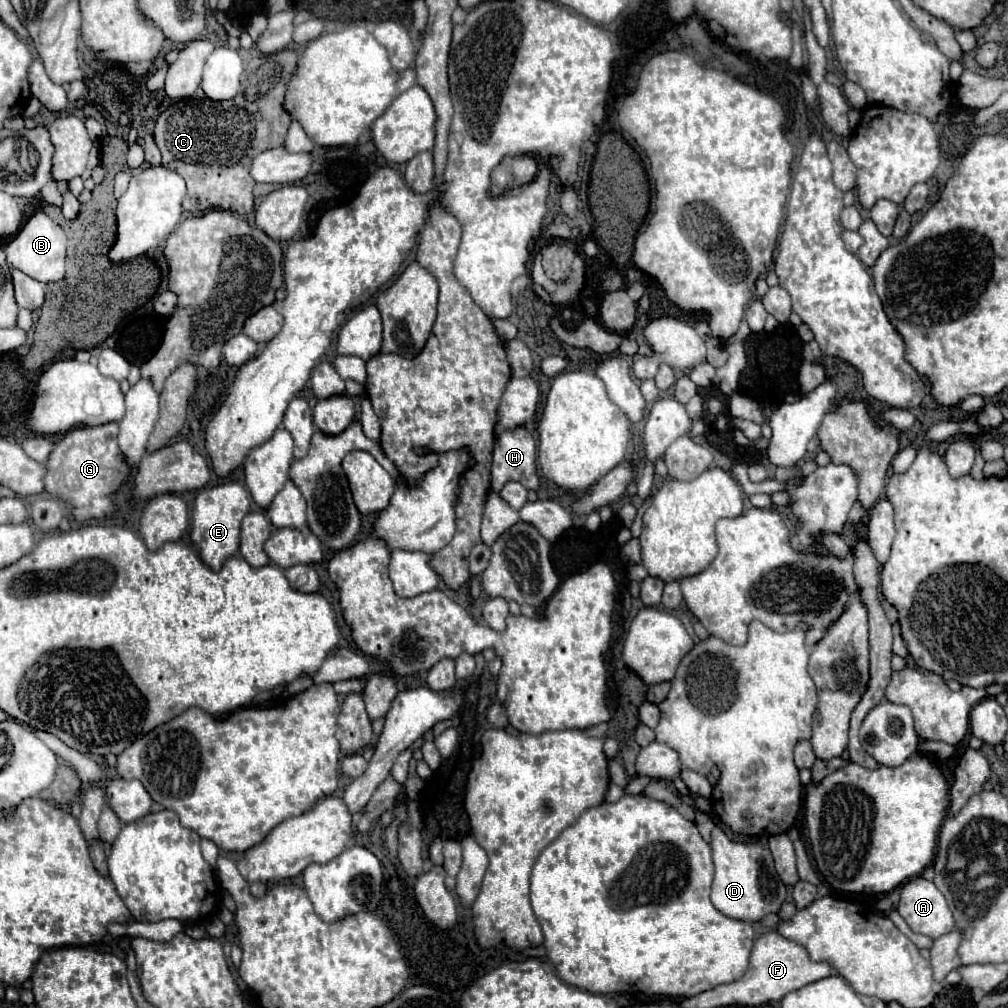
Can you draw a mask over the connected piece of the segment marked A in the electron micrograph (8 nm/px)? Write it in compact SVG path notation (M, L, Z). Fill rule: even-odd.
M922 876L906 882L898 912L908 922L912 932L924 934L932 940L954 930L954 918L942 892Z

